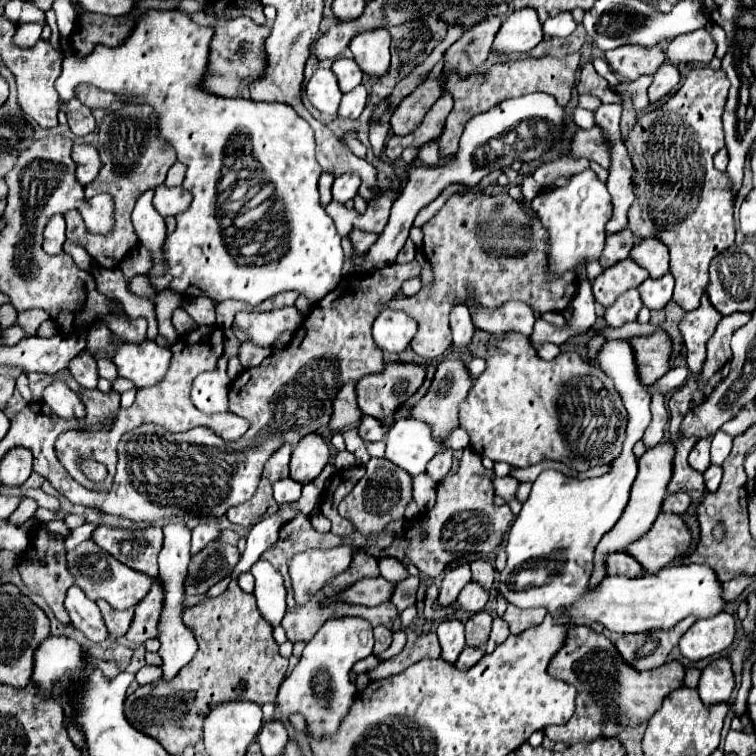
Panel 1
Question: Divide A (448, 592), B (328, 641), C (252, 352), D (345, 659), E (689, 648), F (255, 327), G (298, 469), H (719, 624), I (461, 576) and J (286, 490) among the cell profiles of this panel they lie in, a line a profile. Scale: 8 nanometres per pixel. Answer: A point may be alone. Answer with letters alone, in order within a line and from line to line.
A I
B D
C
E H
F
G
J

